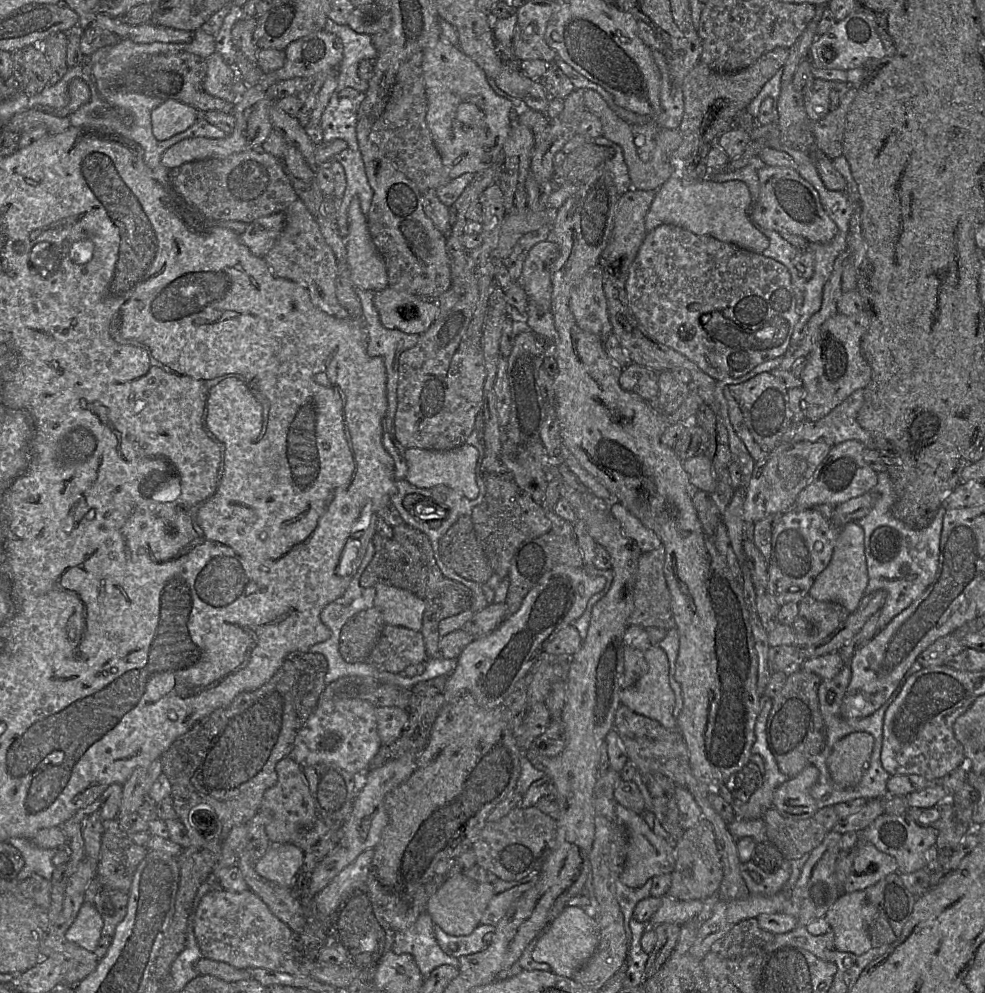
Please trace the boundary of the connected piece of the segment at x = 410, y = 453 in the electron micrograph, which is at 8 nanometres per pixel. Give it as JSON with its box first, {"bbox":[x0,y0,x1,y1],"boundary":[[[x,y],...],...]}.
{"bbox":[405,444,479,499],"boundary":[[[463,444],[451,450],[406,449],[405,459],[408,464],[408,472],[405,480],[417,488],[447,486],[462,493],[468,499],[475,499],[479,494],[475,474],[478,455],[478,449],[469,444]]]}

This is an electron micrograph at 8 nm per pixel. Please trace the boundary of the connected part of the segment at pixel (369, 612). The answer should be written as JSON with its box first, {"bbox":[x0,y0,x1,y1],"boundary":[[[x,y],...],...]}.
{"bbox":[339,606,385,663],"boundary":[[[375,606],[350,617],[340,633],[339,651],[343,659],[349,663],[366,661],[385,625]]]}

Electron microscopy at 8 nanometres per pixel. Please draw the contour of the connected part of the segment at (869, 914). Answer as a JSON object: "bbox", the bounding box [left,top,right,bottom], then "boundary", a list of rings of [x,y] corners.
{"bbox":[825,891,878,955],"boundary":[[[865,891],[842,893],[827,911],[825,918],[834,932],[835,949],[862,955],[872,948],[869,926],[878,909],[865,898]]]}

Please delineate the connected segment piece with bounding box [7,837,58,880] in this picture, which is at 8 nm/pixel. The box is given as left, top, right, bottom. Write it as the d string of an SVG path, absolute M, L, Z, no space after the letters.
M12 837L7 842L16 847L24 858L24 866L17 874L17 880L39 875L50 880L55 869L52 861L58 849L44 849L36 846L30 839Z

